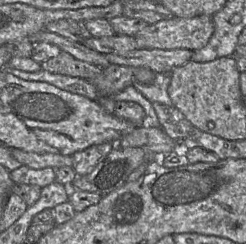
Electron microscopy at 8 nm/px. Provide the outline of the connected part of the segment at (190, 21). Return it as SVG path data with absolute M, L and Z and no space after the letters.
M174 16L149 24L134 37L139 49L188 49L194 52L205 47L213 33L212 16Z

